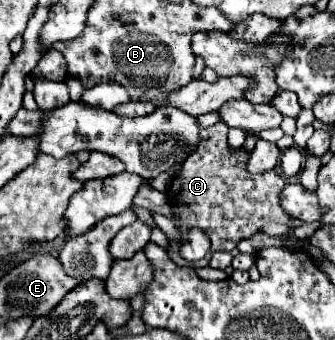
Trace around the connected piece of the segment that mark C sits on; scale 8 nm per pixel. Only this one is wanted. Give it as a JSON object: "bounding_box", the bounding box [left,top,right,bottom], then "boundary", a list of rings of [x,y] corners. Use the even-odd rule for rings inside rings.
{"bounding_box":[167,123,291,251],"boundary":[[[215,123],[207,129],[201,129],[199,131],[201,141],[199,141],[197,151],[183,161],[181,171],[171,179],[171,183],[167,187],[167,199],[171,203],[171,211],[173,211],[173,215],[179,217],[179,221],[175,223],[177,229],[181,229],[185,225],[199,225],[211,239],[211,251],[235,249],[241,239],[257,233],[263,227],[263,223],[267,223],[267,221],[283,221],[285,225],[291,223],[291,219],[285,217],[285,213],[279,205],[279,193],[285,187],[285,179],[277,171],[267,171],[261,175],[247,173],[245,161],[249,155],[243,149],[237,149],[235,153],[229,151],[227,131],[229,129],[223,123]]]}

